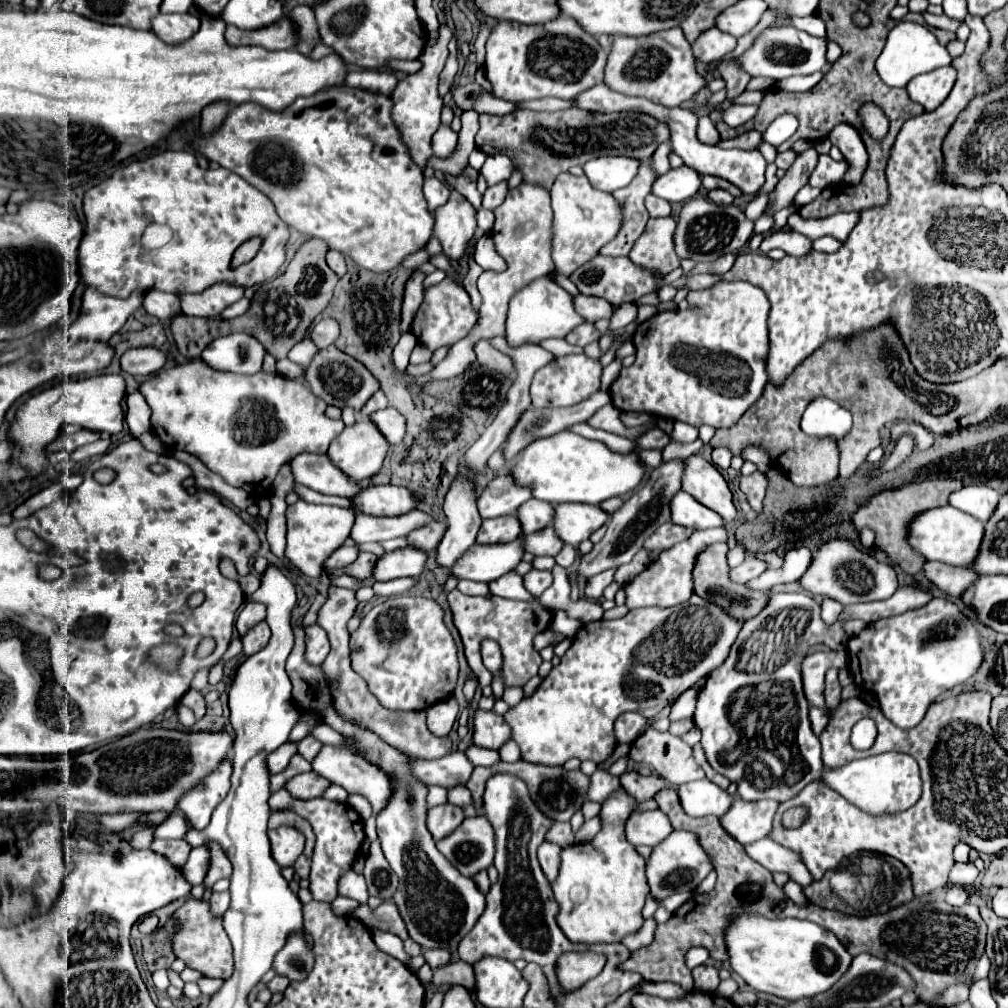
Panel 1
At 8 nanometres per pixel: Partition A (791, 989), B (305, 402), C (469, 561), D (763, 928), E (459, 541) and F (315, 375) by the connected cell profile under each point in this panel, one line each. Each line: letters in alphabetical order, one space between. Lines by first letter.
A D
B
C
E
F

